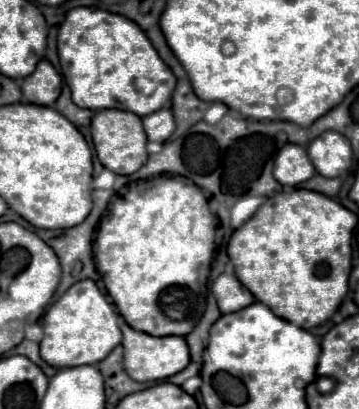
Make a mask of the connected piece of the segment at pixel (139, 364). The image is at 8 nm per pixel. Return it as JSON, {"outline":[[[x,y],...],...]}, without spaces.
{"outline":[[[129,325],[121,327],[123,331],[123,363],[125,363],[125,371],[131,379],[137,381],[161,381],[167,379],[179,371],[183,371],[189,365],[189,347],[185,343],[183,337],[153,337],[153,335],[145,335],[141,331],[131,329]]]}

